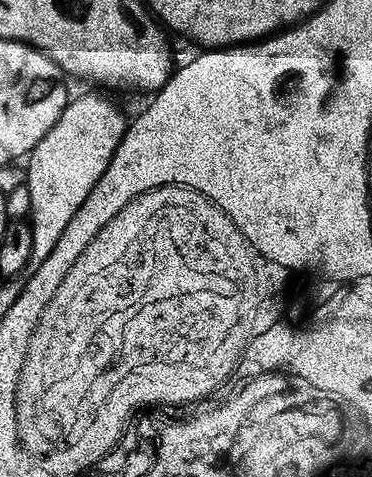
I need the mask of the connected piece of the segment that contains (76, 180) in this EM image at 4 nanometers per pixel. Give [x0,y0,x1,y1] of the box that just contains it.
[25,95,128,272]

